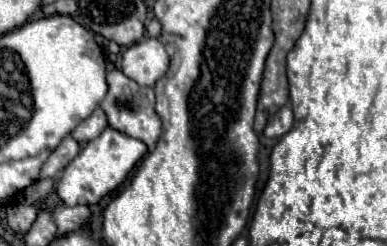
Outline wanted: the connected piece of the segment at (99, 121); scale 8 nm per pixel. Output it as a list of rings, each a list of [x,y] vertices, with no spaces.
[[[97,108],[87,120],[83,120],[83,122],[71,132],[71,136],[73,136],[79,144],[85,144],[85,142],[97,138],[105,128],[107,128],[107,118],[105,118],[103,110]]]

